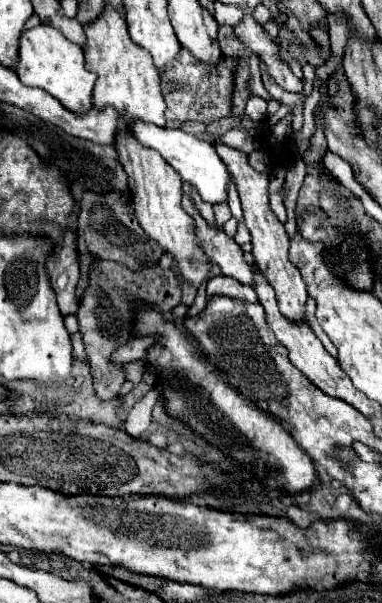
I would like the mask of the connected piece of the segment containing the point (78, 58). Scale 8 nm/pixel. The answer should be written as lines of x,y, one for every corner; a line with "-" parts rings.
38,25
20,35
20,61
16,65
16,73
24,85
48,91
74,113
84,113
88,107
92,107
92,87
96,75
86,71
82,47
68,41
50,25

